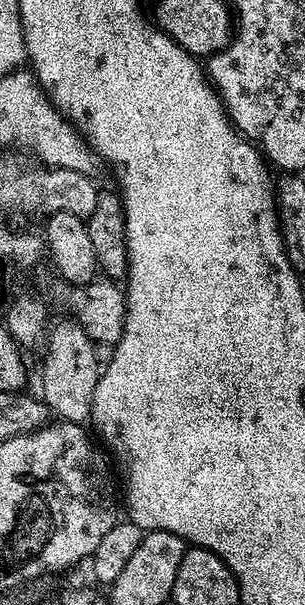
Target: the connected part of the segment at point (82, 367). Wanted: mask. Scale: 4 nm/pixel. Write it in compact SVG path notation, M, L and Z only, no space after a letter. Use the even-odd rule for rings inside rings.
M64 319L68 320L60 320L57 324L55 321L47 333L48 353L40 368L40 388L44 391L42 399L53 417L69 424L83 425L92 415L92 399L100 381L102 365L96 357L96 344L83 326L75 319Z

